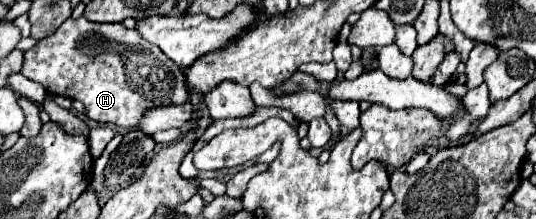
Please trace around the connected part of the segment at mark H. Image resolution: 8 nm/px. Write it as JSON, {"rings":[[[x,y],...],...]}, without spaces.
{"rings":[[[84,17],[76,21],[66,19],[50,37],[28,49],[22,75],[40,83],[52,95],[64,95],[82,101],[86,117],[104,125],[134,127],[136,121],[144,117],[144,109],[156,109],[160,105],[182,105],[184,101],[190,101],[190,89],[182,69],[164,57],[156,45],[144,41],[136,29],[126,29],[122,23],[92,23]]]}

